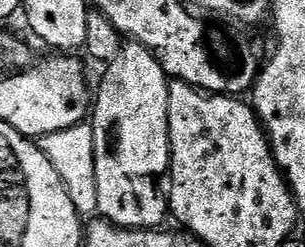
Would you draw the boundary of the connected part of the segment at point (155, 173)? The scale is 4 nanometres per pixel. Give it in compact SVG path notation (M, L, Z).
M128 40L117 55L117 59L106 62L103 78L99 81L99 93L94 94L93 108L89 113L89 124L93 131L93 151L95 152L95 166L97 167L97 203L99 213L106 220L120 225L122 229L159 229L163 220L169 217L169 193L166 188L159 186L159 180L168 176L171 168L171 144L169 143L169 78L161 67L154 53L140 45L138 41Z

